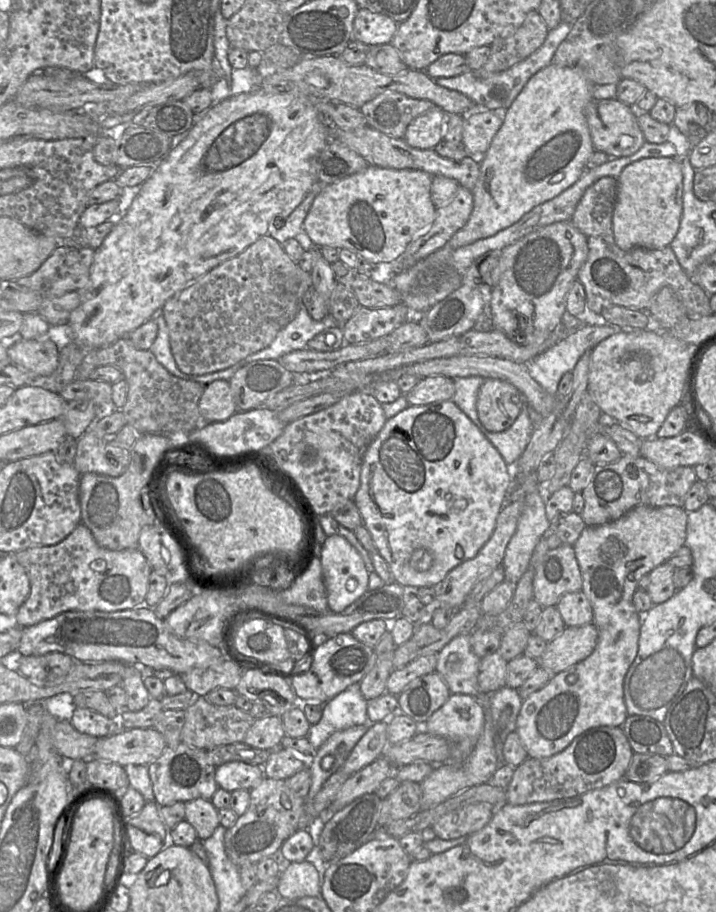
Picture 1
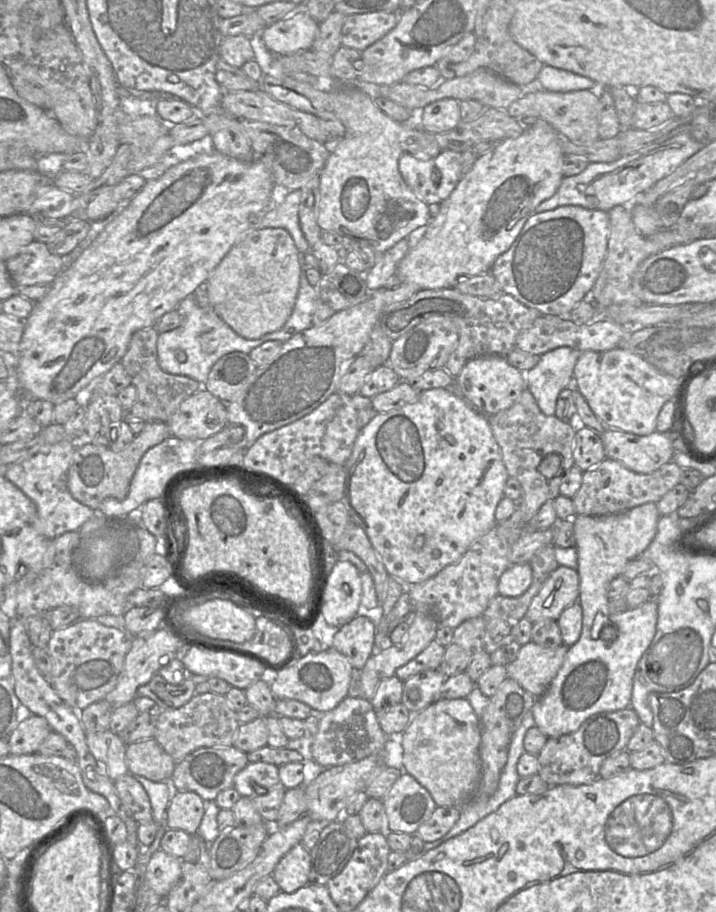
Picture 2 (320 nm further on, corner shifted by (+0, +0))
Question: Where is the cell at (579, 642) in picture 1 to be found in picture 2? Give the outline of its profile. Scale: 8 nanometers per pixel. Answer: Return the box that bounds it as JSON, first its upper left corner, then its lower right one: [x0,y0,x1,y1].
[506,641,567,697]

